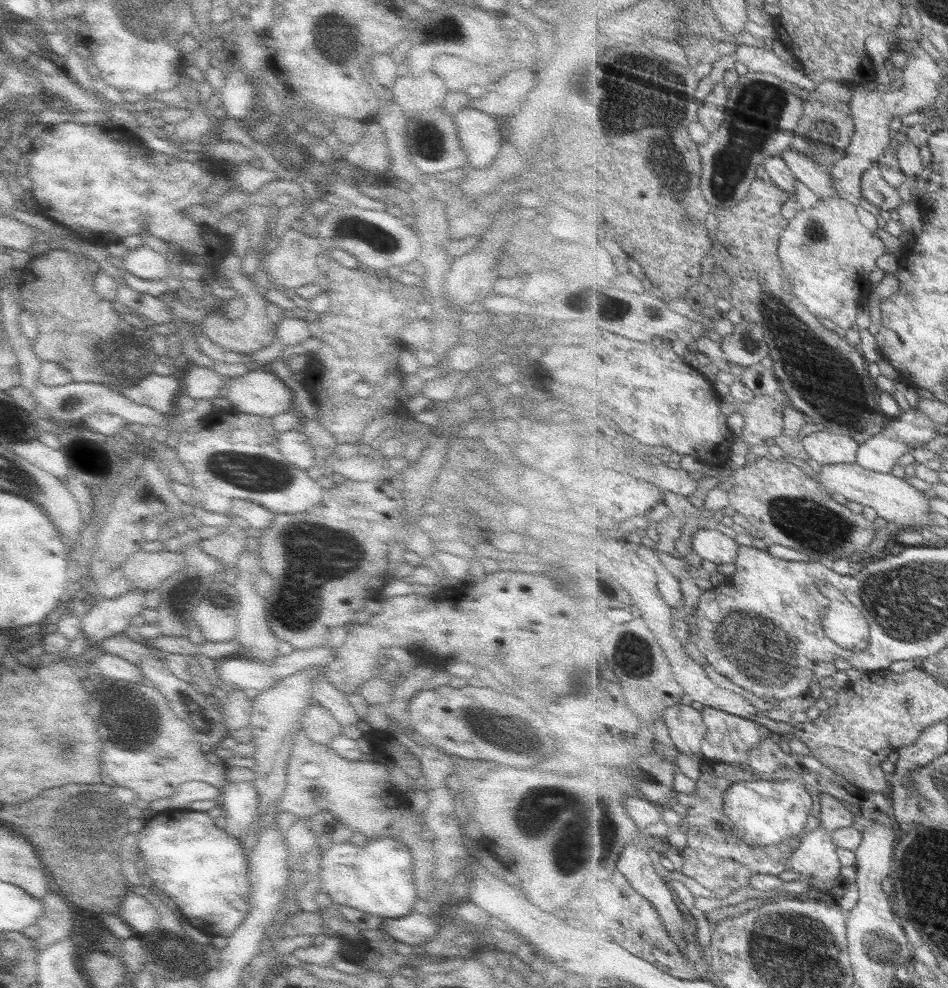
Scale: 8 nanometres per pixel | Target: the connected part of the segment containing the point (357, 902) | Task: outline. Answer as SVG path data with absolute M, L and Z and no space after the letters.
M382 838L382 840L366 842L362 846L354 846L352 842L336 844L327 841L325 849L320 859L320 886L321 891L328 895L334 904L351 906L374 916L394 919L402 918L421 907L417 900L416 883L414 883L416 877L414 877L412 850L404 842L396 838Z

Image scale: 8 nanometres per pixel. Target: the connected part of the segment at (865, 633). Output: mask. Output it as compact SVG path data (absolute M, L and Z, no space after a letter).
M820 581L820 589L826 596L823 622L827 635L840 646L854 652L864 652L869 646L870 621L850 597L838 586Z

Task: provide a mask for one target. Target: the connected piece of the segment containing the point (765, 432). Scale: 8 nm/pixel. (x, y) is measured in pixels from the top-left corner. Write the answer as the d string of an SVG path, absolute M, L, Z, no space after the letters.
M760 394L750 403L739 401L737 408L745 418L742 438L750 446L765 444L785 431L786 404L781 395Z

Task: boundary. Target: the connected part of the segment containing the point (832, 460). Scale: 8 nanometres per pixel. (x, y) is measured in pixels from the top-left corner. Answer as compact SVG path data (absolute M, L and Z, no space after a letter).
M831 430L817 431L804 438L804 446L810 457L820 465L856 464L861 443L852 435L833 433Z

